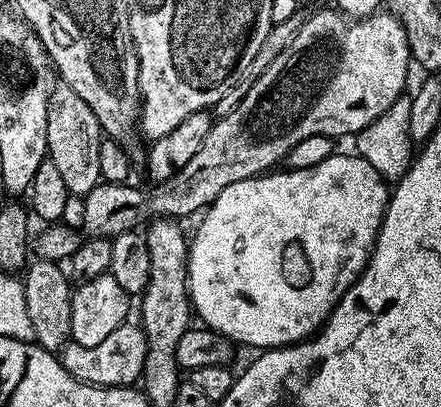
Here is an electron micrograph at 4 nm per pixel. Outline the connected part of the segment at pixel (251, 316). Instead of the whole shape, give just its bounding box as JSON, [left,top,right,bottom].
[188,152,390,351]

